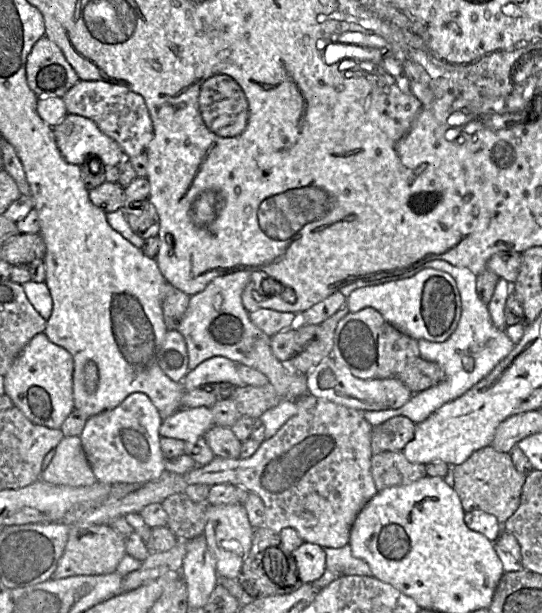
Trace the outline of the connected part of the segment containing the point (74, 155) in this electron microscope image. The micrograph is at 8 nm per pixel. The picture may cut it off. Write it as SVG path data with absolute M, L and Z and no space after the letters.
M67 113L65 117L53 127L53 134L56 142L56 146L60 151L63 159L74 165L83 165L86 159L86 163L92 160L92 166L94 167L93 171L91 171L89 166L89 171L92 174L97 174L98 171L95 169L101 169L111 166L119 166L120 163L125 159L124 153L120 146L110 137L102 133L97 125L90 119Z

